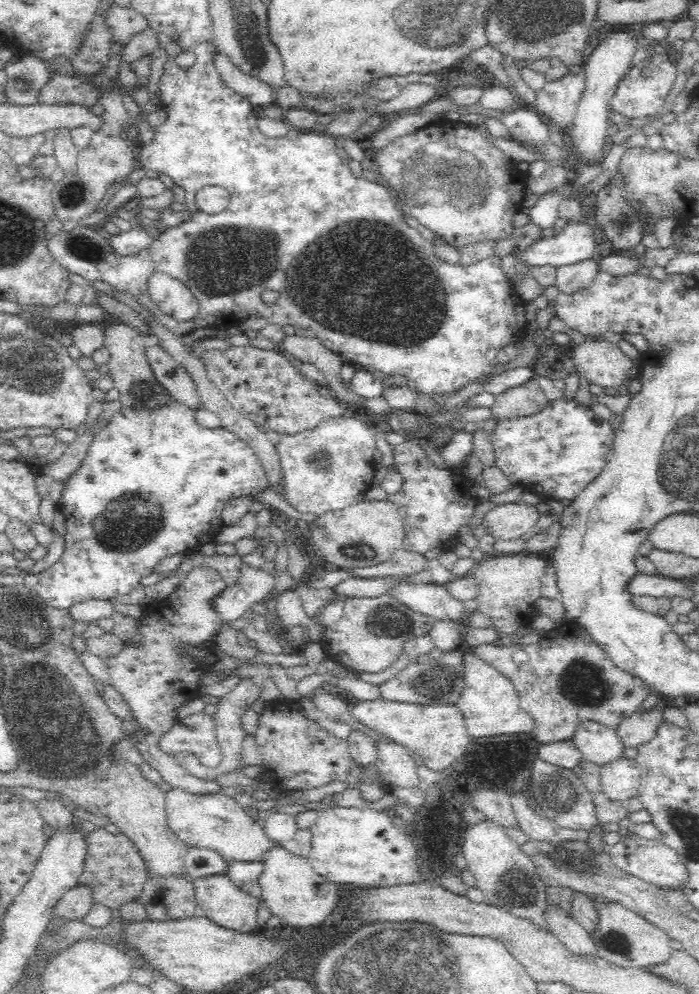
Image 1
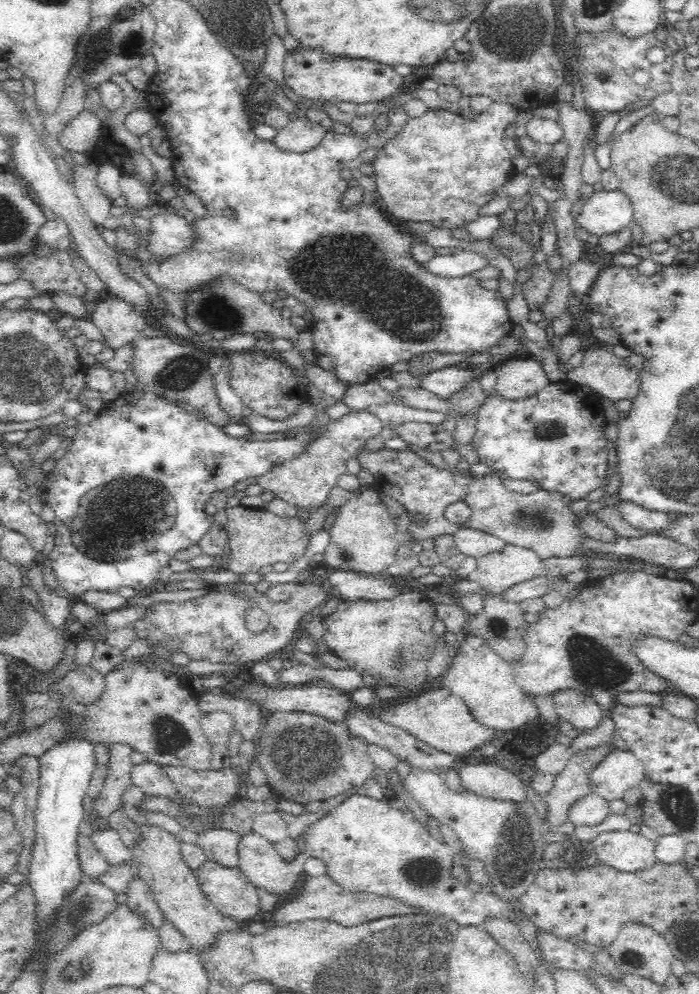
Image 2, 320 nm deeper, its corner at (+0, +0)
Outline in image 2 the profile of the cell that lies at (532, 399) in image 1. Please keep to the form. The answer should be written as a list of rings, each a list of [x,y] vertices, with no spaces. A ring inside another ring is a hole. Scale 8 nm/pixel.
[[[537,358],[512,360],[495,371],[495,393],[506,400],[532,398],[550,384]]]

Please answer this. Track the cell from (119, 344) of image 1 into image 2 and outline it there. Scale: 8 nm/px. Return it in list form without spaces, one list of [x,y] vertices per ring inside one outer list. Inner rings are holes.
[[[113,296],[92,306],[90,322],[94,323],[104,336],[104,342],[112,350],[135,344],[140,332],[147,328],[146,321],[127,302]]]

